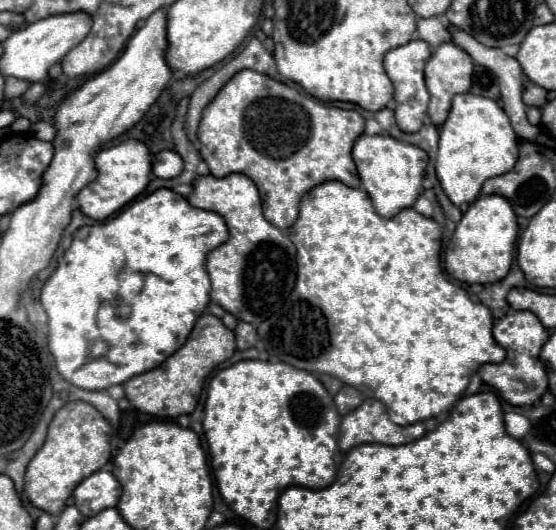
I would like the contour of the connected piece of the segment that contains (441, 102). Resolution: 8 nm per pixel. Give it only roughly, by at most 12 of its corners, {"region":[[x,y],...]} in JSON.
{"region":[[451,42],[425,66],[435,126],[471,88],[473,60]]}

